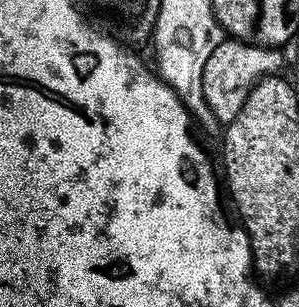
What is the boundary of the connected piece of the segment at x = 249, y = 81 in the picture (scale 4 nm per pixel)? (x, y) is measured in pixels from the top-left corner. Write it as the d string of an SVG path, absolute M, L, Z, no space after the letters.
M223 39L204 64L203 101L222 126L228 125L240 114L240 106L248 94L266 76L281 73L283 53L277 48L263 48L260 44L248 44L244 40Z

